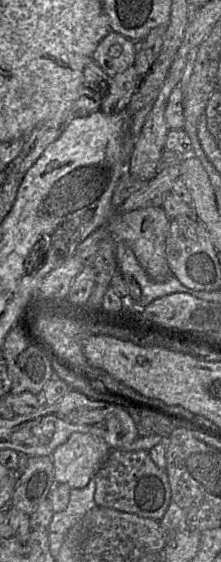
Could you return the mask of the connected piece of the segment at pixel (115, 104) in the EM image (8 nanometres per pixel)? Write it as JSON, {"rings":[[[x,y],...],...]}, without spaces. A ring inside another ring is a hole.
{"rings":[[[135,65],[113,76],[111,87],[104,96],[101,110],[107,114],[117,114],[127,109],[142,82]]]}

